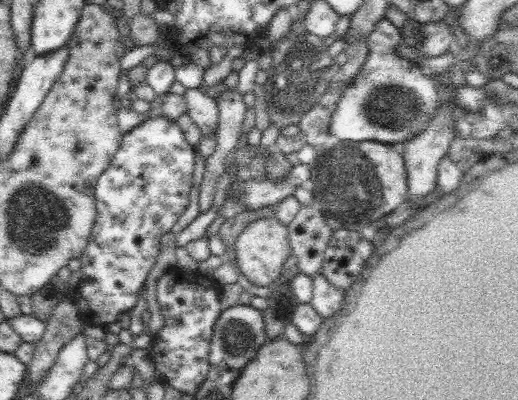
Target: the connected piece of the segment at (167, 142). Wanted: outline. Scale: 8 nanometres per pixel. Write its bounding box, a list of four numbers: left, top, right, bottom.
[72,116,197,325]

